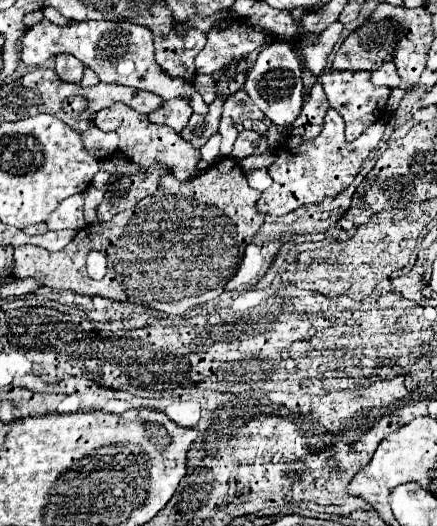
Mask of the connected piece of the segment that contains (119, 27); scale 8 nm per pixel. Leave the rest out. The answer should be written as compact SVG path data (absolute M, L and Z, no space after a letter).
M43 18L39 24L29 28L25 36L21 38L21 60L29 66L41 66L47 58L57 56L61 52L73 54L85 66L93 68L101 82L147 90L157 96L163 96L163 100L189 96L193 112L203 116L209 112L207 104L189 82L171 78L165 72L161 72L161 66L155 62L155 56L153 56L151 32L145 26L129 24L129 22L105 22L105 20L99 20L99 22L87 20L87 22L73 22L71 26L55 26L53 22Z

